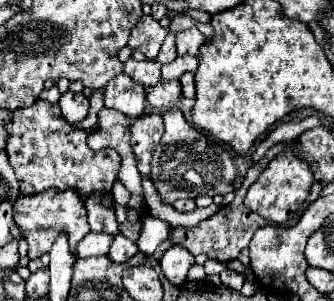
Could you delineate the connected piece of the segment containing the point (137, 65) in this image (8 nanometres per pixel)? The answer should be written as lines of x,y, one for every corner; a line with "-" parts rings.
129,58
125,62
125,74
135,80
137,84
143,84
145,88
151,88
161,80
161,64
155,60
133,60

